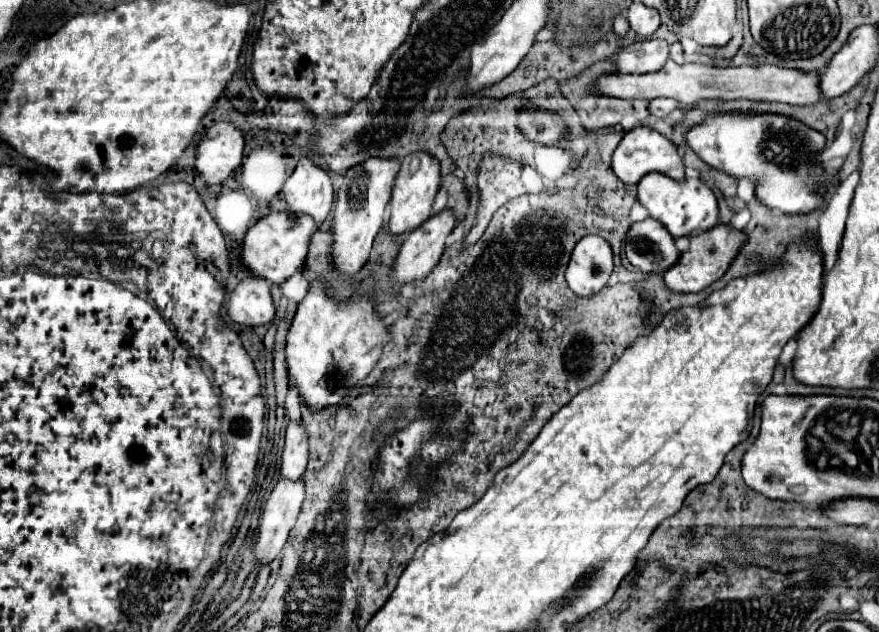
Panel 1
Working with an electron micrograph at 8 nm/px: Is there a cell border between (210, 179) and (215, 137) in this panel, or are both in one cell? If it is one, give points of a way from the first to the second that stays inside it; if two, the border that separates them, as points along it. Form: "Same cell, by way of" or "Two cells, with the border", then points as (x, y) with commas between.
Same cell, by way of (212, 158)

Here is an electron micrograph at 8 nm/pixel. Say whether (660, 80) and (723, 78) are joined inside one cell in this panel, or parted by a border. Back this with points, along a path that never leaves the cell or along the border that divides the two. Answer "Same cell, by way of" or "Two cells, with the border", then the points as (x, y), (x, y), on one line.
Same cell, by way of (692, 81)

